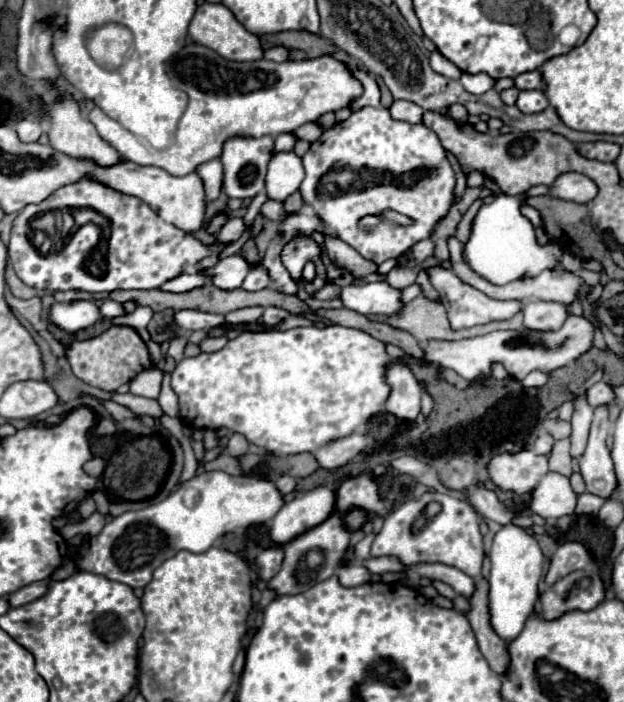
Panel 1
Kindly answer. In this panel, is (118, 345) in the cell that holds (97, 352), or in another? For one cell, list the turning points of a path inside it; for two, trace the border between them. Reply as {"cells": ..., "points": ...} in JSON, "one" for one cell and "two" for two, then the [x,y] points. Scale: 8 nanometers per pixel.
{"cells":"one","points":[[99,358]]}

